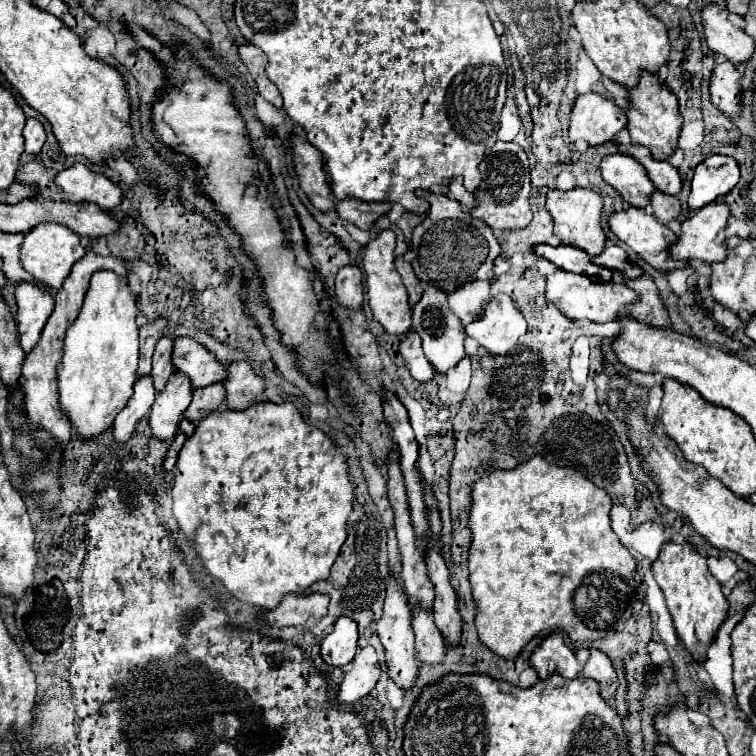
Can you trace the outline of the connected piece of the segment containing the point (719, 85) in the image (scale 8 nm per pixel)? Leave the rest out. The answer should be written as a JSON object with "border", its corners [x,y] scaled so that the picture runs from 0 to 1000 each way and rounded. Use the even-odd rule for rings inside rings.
{"border":[[[951,78],[943,89],[938,104],[938,123],[940,134],[948,144],[962,149],[964,155],[975,155],[980,147],[980,115],[978,115],[980,97],[967,81]]]}

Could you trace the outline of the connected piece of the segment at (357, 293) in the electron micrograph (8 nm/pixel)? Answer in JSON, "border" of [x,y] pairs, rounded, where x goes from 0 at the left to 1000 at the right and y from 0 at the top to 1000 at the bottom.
{"border":[[[459,351],[446,361],[443,369],[446,401],[456,409],[478,409],[480,401],[480,364],[475,353]]]}

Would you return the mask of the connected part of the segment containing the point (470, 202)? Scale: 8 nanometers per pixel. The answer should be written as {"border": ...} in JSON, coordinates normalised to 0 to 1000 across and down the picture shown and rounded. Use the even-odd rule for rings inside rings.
{"border":[[[657,187],[652,194],[642,200],[642,213],[634,216],[634,229],[636,229],[636,245],[626,255],[620,255],[612,247],[610,234],[602,234],[594,245],[594,255],[599,263],[610,269],[618,279],[623,276],[623,284],[631,290],[639,290],[649,303],[692,303],[702,292],[702,276],[700,276],[700,213],[684,189],[668,189]],[[631,266],[631,274],[626,274]]]}

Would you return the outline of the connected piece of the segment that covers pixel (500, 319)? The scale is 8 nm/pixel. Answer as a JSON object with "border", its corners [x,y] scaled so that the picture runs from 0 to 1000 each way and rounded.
{"border":[[[660,388],[644,401],[636,422],[618,430],[615,438],[649,470],[668,470],[694,443],[697,425],[681,406],[679,396]]]}

